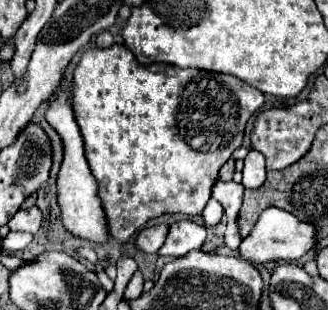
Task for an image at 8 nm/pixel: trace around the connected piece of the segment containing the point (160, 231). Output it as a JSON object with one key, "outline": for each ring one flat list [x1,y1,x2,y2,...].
{"outline":[[165,223,147,227,137,235,137,247,143,249,145,253,157,253,161,249,161,245,165,243,167,233,169,233,169,225,165,225]]}

